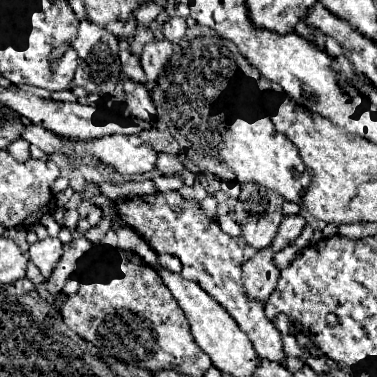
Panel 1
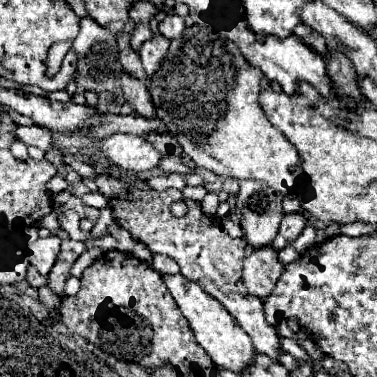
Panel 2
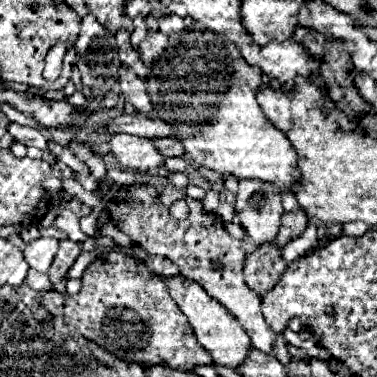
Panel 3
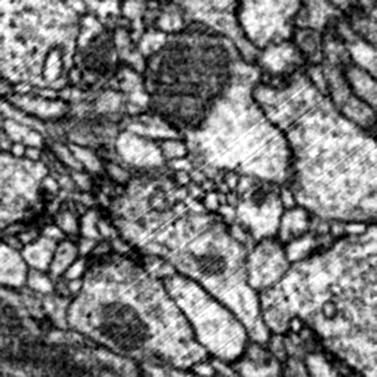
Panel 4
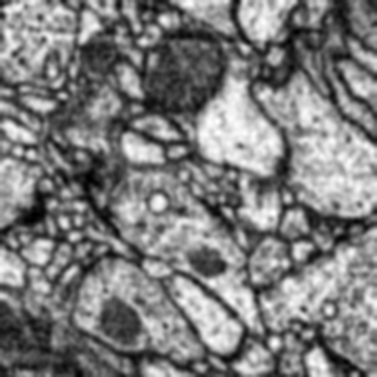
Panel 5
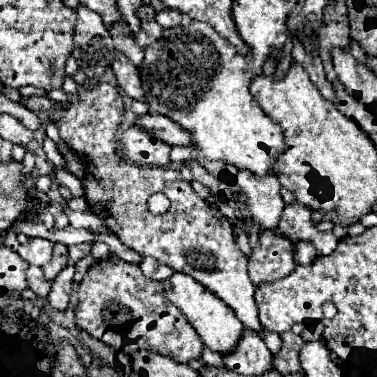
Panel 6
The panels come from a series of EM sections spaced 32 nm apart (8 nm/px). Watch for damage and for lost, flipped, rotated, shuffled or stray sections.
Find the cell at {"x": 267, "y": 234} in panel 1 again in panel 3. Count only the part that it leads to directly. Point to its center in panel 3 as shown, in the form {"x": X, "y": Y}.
{"x": 259, "y": 213}

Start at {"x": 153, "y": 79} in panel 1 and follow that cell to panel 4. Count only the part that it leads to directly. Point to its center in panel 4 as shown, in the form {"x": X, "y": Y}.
{"x": 155, "y": 39}

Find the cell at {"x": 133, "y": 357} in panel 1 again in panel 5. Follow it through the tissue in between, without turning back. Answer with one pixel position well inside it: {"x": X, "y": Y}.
{"x": 131, "y": 313}

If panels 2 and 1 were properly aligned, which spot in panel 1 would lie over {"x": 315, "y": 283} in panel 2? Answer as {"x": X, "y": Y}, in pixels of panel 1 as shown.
{"x": 315, "y": 283}

